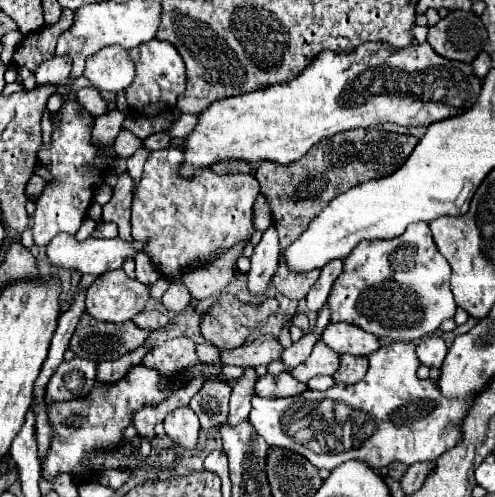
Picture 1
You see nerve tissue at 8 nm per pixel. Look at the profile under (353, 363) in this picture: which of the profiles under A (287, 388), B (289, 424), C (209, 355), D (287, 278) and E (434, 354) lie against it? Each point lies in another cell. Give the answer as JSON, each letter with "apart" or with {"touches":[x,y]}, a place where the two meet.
{"A":"apart","B":{"touches":[361,379]},"C":"apart","D":"apart","E":"apart"}

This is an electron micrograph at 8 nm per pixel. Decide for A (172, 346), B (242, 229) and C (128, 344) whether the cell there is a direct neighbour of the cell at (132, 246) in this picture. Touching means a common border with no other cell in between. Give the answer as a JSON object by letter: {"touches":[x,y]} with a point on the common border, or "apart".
{"A":"apart","B":{"touches":[141,240]},"C":"apart"}

